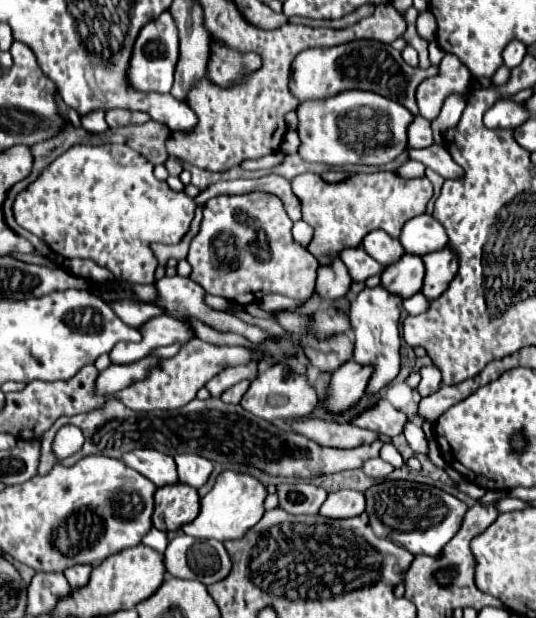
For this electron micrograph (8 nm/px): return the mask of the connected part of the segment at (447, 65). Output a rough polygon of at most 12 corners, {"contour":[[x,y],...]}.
{"contour":[[446,53],[440,71],[418,85],[421,116],[432,121],[452,93],[472,95],[474,77]]}

